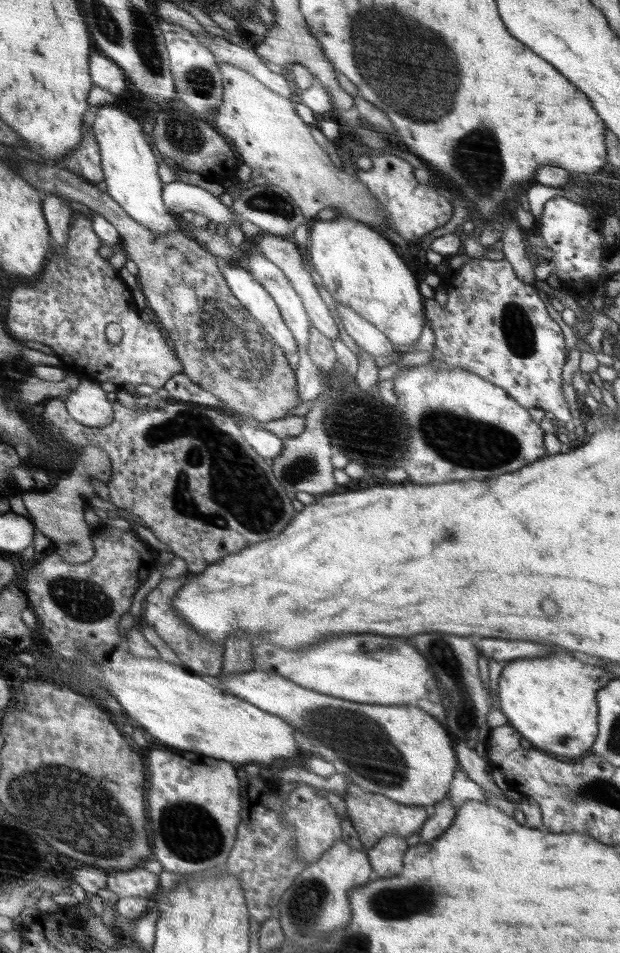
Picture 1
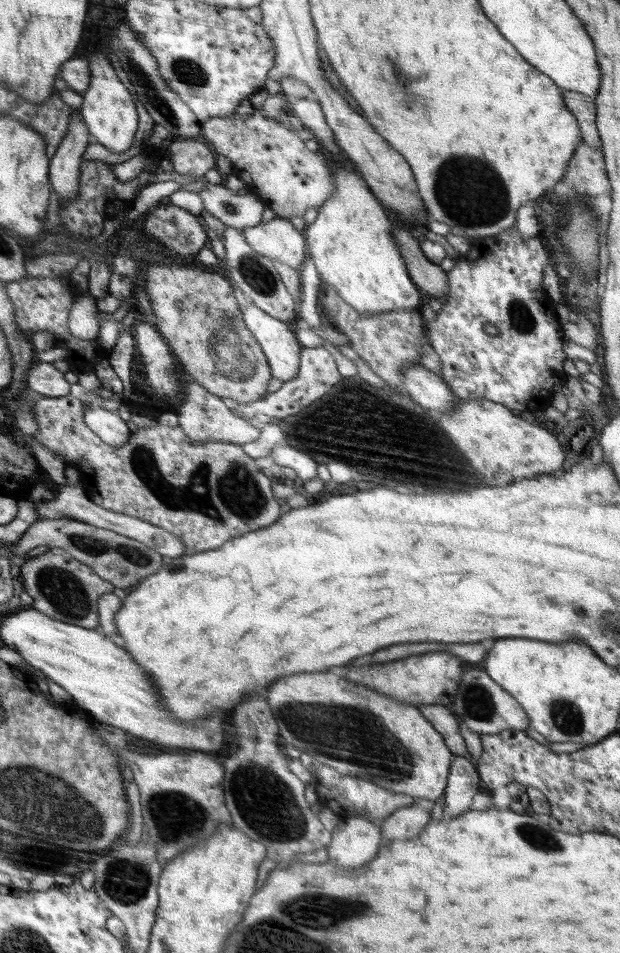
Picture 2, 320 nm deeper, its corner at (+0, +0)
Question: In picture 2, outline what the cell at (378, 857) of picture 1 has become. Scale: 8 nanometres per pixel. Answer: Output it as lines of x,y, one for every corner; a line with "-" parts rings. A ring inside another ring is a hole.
419,803
395,810
390,817
384,820
382,833
385,836
385,844
394,838
416,838
432,821
430,812

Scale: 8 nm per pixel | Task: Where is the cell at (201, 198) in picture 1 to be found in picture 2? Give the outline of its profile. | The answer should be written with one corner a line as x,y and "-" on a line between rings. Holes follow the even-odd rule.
277,217
267,224
240,230
247,238
252,250
270,258
274,263
282,262
300,273
306,261
307,248
304,231
297,230
288,219

